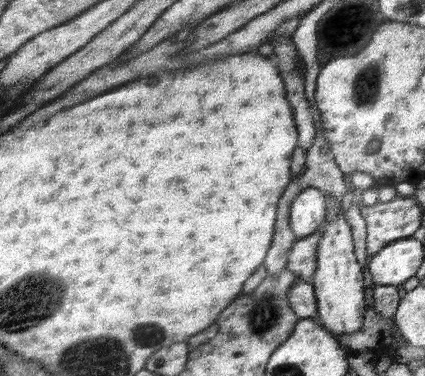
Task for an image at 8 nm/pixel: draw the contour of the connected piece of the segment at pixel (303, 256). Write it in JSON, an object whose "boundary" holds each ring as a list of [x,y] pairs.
{"boundary":[[[323,229],[303,238],[297,238],[288,254],[286,269],[297,277],[313,276],[317,268],[317,249]]]}

